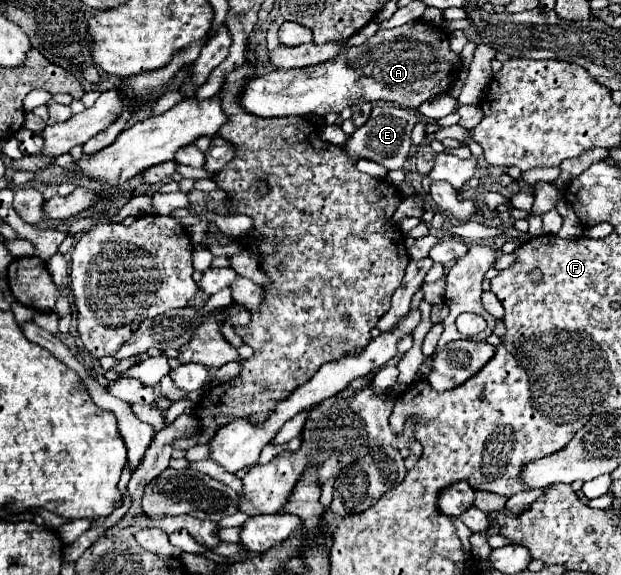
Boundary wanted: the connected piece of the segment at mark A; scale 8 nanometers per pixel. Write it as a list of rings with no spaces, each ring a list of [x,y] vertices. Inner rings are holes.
[[[411,21],[395,29],[379,29],[373,37],[369,37],[359,47],[343,47],[337,57],[311,67],[301,69],[277,69],[269,75],[255,77],[249,81],[241,95],[241,105],[245,111],[257,117],[287,117],[287,115],[327,115],[341,113],[345,107],[351,107],[361,101],[389,101],[399,107],[415,109],[423,101],[429,101],[445,91],[449,91],[459,75],[461,59],[449,49],[449,41],[437,41],[435,25],[423,21]]]

